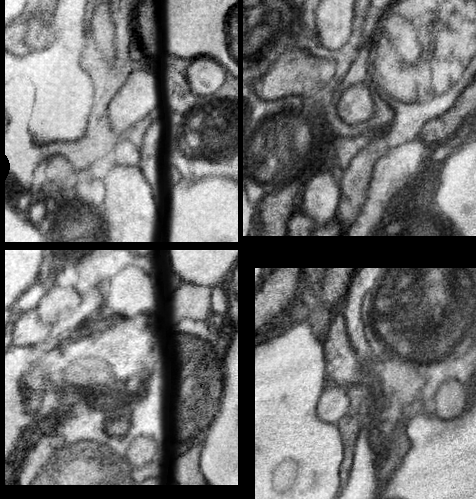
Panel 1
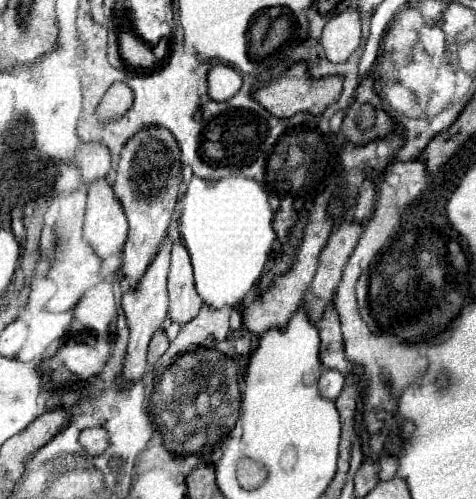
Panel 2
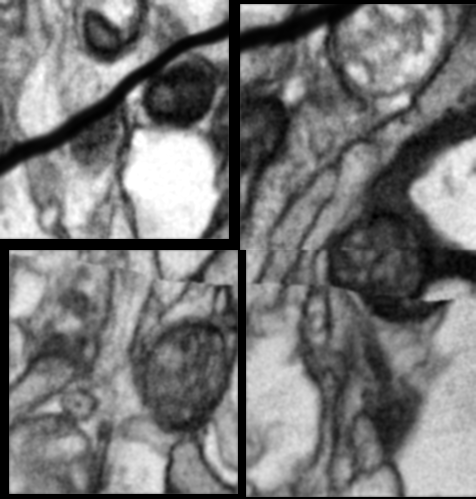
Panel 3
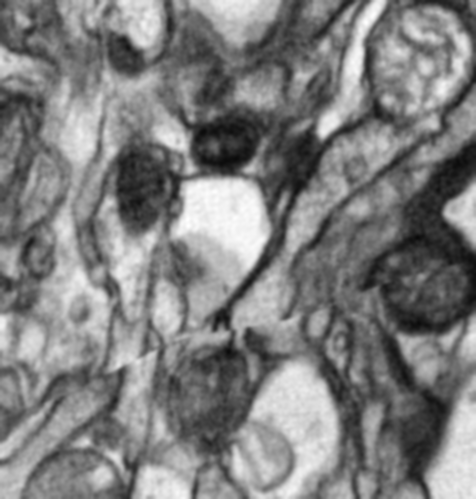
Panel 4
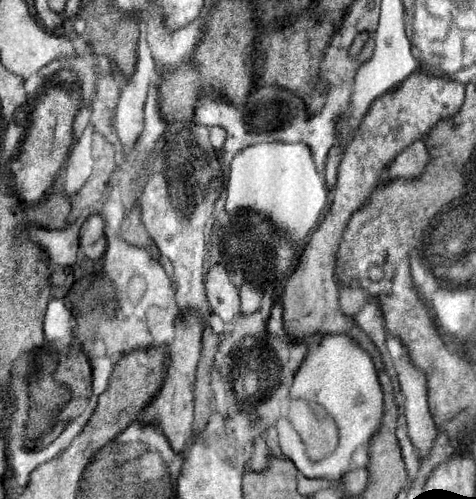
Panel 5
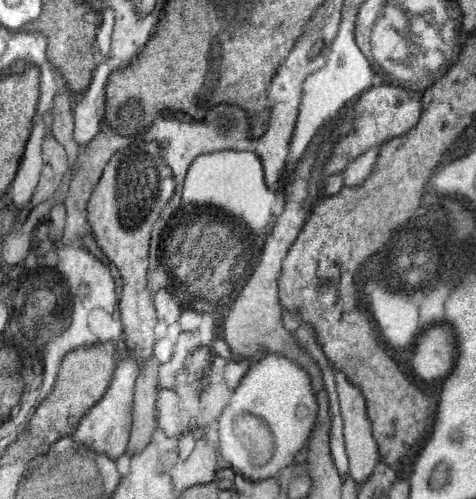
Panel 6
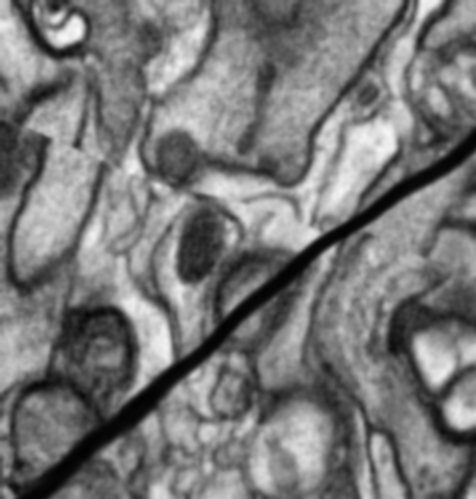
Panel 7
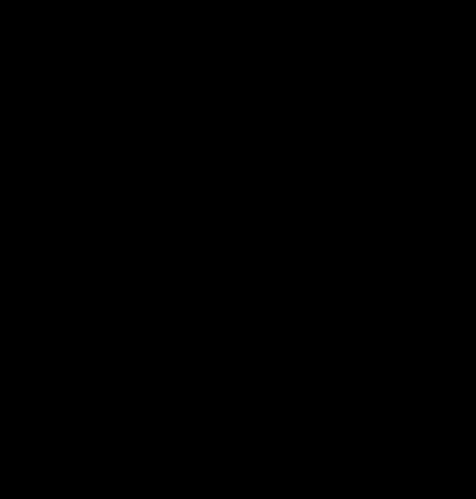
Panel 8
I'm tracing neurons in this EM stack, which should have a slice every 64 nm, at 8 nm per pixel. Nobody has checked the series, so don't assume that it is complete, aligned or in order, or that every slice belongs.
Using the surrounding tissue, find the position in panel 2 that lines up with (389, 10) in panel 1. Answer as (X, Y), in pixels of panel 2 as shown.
(395, 24)

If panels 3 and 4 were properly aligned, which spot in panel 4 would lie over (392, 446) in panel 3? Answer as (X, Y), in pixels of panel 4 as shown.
(416, 457)

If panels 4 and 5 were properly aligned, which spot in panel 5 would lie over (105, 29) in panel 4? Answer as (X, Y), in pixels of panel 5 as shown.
(140, 8)

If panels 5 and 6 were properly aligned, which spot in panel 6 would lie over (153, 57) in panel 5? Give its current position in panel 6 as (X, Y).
(107, 61)

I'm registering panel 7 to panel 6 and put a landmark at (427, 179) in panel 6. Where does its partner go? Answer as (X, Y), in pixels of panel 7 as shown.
(441, 209)

